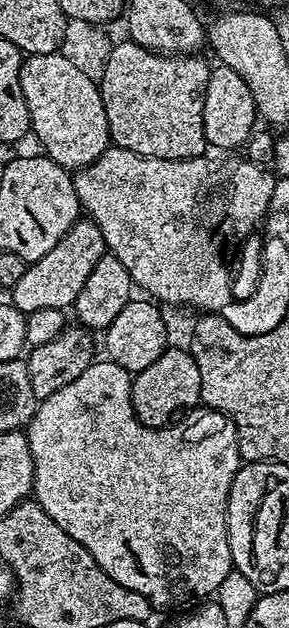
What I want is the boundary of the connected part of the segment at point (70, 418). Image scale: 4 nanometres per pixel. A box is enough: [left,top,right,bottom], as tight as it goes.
[26,357,242,608]

